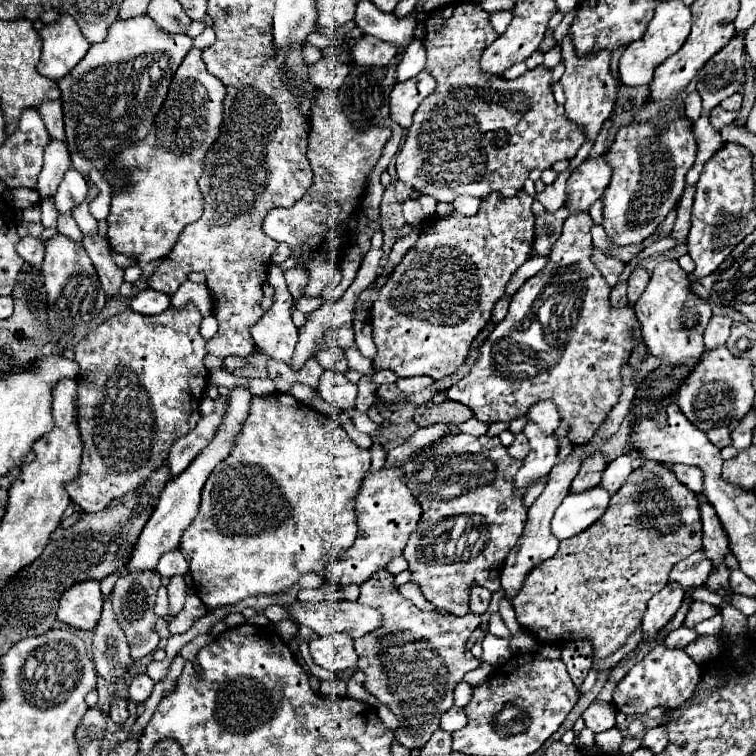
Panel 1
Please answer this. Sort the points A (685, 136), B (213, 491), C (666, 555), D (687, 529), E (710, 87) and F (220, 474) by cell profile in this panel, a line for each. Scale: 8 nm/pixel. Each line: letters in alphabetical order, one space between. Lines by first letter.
A
B F
C D
E

